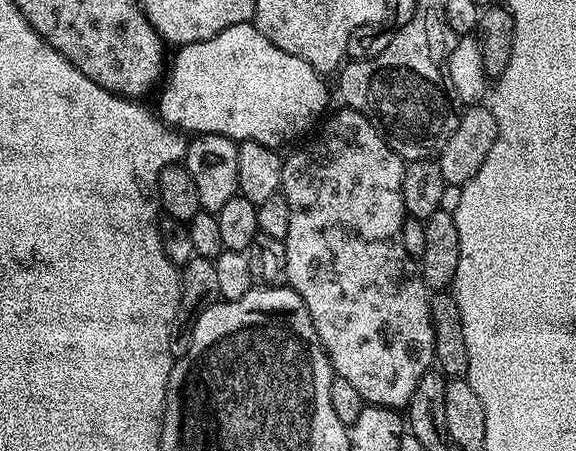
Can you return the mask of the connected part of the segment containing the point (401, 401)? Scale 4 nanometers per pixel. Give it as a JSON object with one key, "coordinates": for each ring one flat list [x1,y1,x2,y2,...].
{"coordinates":[[347,107,341,110,341,113,334,114,332,118,329,116,319,126,320,134,313,141,303,142,304,149,296,149,289,157,283,158,280,188,286,203,290,203,290,231,286,231,286,239,283,241,286,247,286,285,299,295,302,303,306,303,320,346,328,352,333,374,348,380,357,389,358,395,362,395,365,403,400,411,410,403,410,395,414,395,414,387,418,387,418,379,422,379,422,375,429,373,435,358,435,333,432,330,428,306,430,290,424,284,417,262,408,254,406,247,402,247,402,223,406,216,402,203,402,175,406,162,384,142,380,130,367,117]]}

